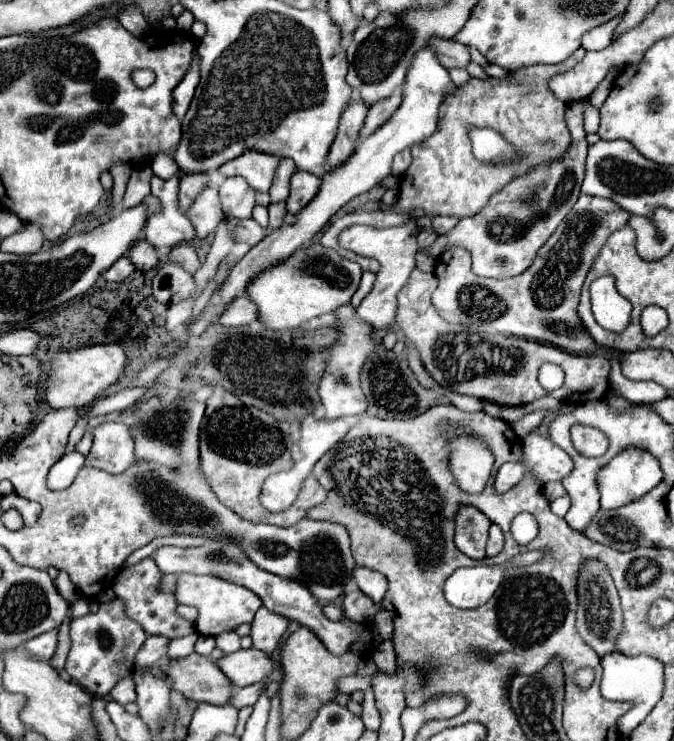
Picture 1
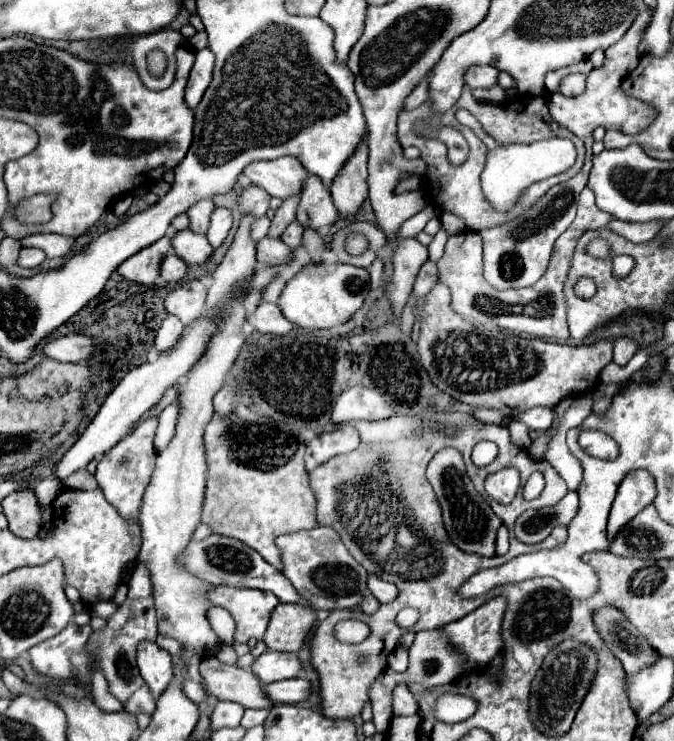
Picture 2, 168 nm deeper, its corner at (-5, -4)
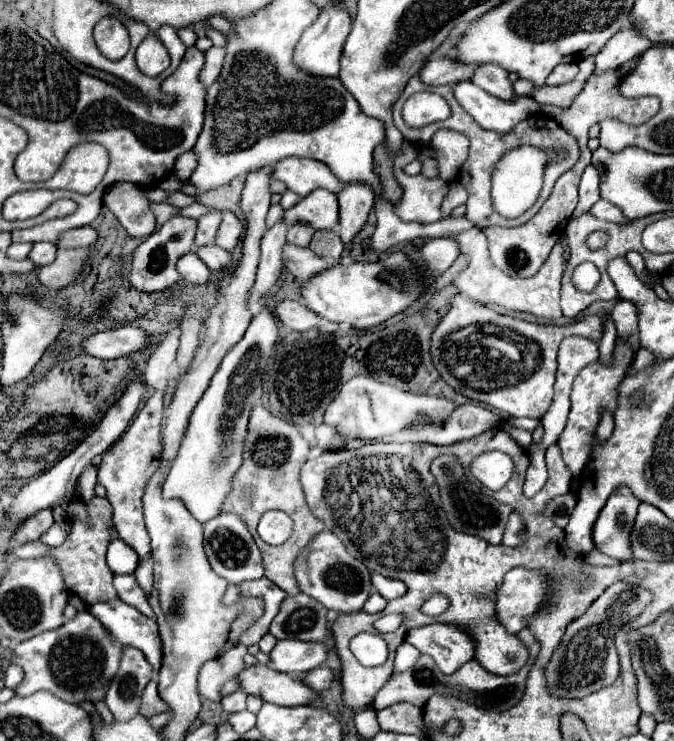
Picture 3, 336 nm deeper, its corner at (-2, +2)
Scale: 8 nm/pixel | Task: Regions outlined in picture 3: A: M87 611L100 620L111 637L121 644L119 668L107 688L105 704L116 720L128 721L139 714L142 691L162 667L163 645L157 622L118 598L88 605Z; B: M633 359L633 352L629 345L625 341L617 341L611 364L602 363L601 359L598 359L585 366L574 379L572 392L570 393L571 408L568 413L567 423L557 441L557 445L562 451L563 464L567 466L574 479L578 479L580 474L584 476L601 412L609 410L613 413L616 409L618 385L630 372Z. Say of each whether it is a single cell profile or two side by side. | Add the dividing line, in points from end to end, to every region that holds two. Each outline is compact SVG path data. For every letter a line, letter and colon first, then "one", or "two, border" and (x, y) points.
A: two, border (121, 645), (128, 644), (136, 647), (152, 668), (154, 674)
B: one

